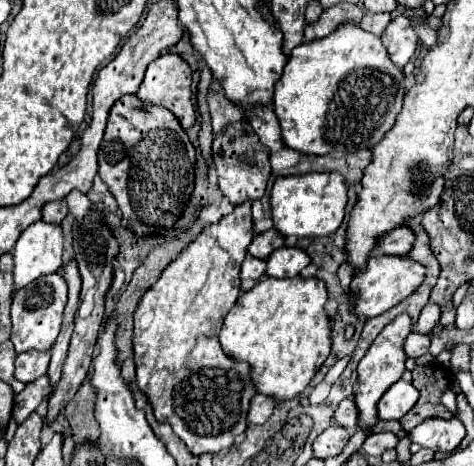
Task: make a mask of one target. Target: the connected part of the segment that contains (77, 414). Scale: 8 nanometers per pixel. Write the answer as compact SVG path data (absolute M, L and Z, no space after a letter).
M89 374L87 380L77 390L77 394L65 406L65 416L71 424L75 444L81 440L87 442L87 438L91 442L95 436L99 436L97 420L95 420L95 400L97 400L97 396L95 396L93 384L91 384L91 374Z

